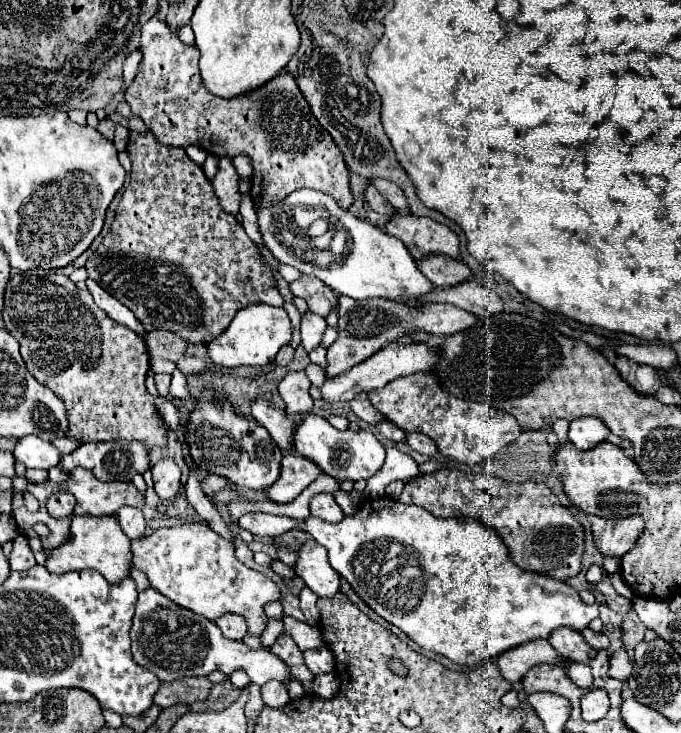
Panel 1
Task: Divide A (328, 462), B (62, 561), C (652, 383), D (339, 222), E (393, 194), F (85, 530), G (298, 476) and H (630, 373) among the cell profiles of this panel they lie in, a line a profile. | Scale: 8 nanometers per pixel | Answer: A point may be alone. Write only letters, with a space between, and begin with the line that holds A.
A
B F
C H
D
E
G

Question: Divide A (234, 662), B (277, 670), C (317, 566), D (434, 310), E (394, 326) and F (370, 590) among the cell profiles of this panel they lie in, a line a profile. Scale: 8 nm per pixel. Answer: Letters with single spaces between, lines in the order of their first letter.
A B
C
D E
F

